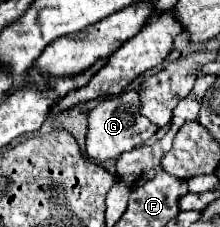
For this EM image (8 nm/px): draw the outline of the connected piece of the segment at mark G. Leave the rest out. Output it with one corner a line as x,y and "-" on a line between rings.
132,88
128,92
122,92
114,98
102,100
94,110
88,112
88,132
86,132
86,150
84,156
88,156
94,162
104,162
104,160
116,160
124,152
134,150
140,146
144,140
156,134
156,126
140,114
140,98
138,90

